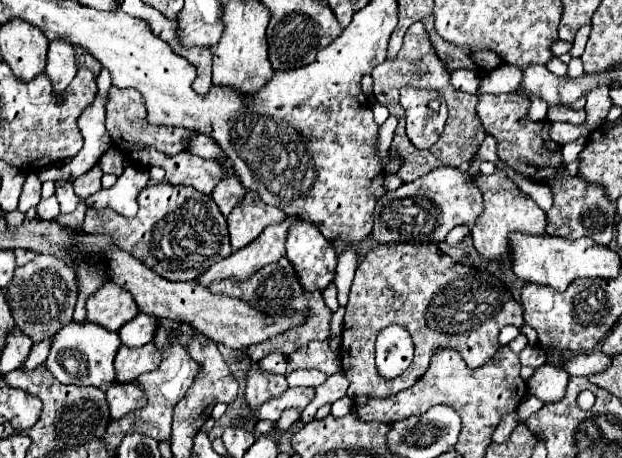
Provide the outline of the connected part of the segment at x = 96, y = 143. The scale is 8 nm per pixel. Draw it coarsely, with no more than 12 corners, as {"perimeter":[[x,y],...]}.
{"perimeter":[[109,72],[97,76],[95,100],[79,116],[81,152],[39,170],[40,180],[69,180],[89,172],[111,148],[105,128]]}

